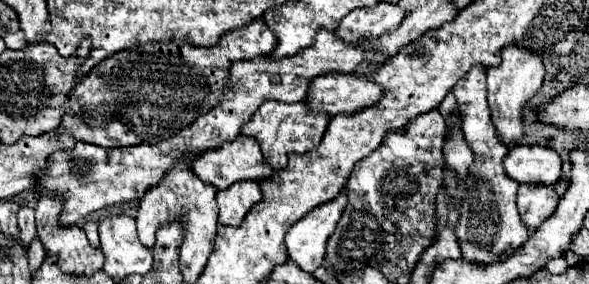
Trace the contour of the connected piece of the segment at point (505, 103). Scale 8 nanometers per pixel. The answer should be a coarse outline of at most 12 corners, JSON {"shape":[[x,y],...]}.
{"shape":[[516,43],[488,69],[500,139],[522,137],[520,111],[544,81],[542,59]]}

